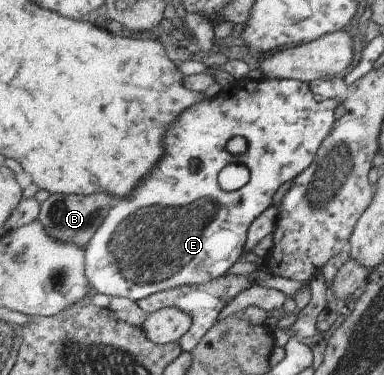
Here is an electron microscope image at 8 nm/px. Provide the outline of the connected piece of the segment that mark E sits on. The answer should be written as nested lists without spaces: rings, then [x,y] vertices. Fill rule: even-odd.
[[[248,77],[234,80],[224,87],[220,93],[213,98],[204,99],[200,103],[196,103],[191,108],[186,109],[171,127],[168,128],[166,135],[164,135],[164,147],[166,147],[166,155],[160,159],[160,163],[156,165],[154,171],[144,177],[144,181],[140,183],[139,188],[132,193],[132,197],[124,197],[124,201],[120,199],[116,202],[112,211],[108,213],[108,217],[100,225],[100,229],[96,231],[96,235],[92,237],[90,243],[87,245],[87,275],[88,281],[92,283],[94,292],[104,293],[106,295],[120,295],[123,298],[130,298],[134,301],[146,300],[147,297],[174,288],[184,287],[184,285],[202,285],[208,284],[212,281],[218,280],[223,276],[229,275],[231,271],[235,270],[242,262],[243,254],[247,250],[248,230],[251,225],[270,208],[274,201],[276,194],[279,191],[286,189],[296,177],[303,171],[306,171],[312,162],[316,159],[320,147],[324,141],[327,140],[328,135],[335,127],[336,123],[336,107],[344,105],[344,102],[338,98],[321,99],[316,101],[314,93],[308,87],[309,83],[293,79],[276,79],[276,78],[262,78],[249,79]],[[234,137],[244,137],[247,140],[247,151],[241,155],[232,155],[228,151],[228,143]],[[230,163],[242,163],[250,170],[250,181],[236,191],[226,191],[220,187],[219,175],[220,172]]]

